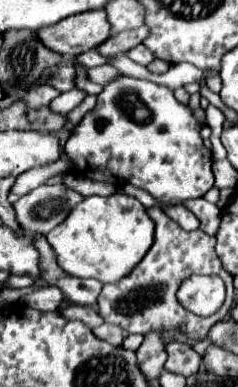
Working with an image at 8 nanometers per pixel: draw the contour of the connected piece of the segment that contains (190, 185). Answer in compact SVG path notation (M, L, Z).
M119 75L97 95L97 105L79 121L79 125L75 125L63 151L73 163L73 171L81 177L111 185L131 183L163 205L183 205L187 199L203 197L213 187L213 157L205 149L199 131L201 123L193 117L187 105L181 105L173 97L173 89L147 79Z

